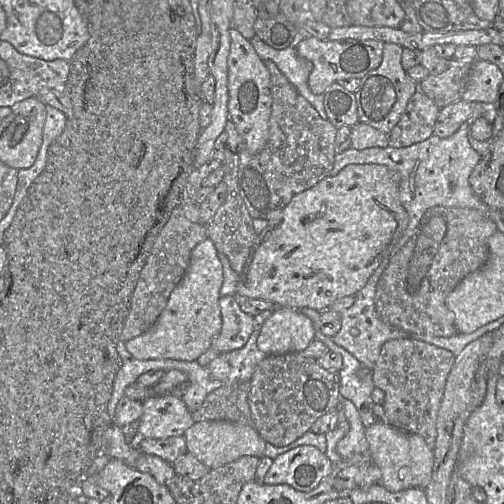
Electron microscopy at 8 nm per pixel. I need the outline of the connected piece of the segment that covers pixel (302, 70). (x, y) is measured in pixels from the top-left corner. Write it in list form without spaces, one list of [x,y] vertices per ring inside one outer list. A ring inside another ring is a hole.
[[[298,28],[291,46],[284,49],[275,49],[267,45],[257,35],[249,41],[258,56],[263,61],[273,61],[288,81],[316,109],[320,117],[327,119],[324,107],[324,94],[314,94],[308,86],[308,78],[313,69],[313,64],[301,57],[296,50],[298,44],[308,36],[311,35],[303,28]]]

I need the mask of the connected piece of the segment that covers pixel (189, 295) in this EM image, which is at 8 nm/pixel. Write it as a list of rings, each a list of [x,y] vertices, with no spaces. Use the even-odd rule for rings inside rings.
[[[206,238],[192,250],[188,269],[171,292],[155,324],[143,334],[125,342],[129,353],[138,360],[197,360],[210,348],[221,330],[219,299],[222,283],[223,266],[218,251],[213,241]]]

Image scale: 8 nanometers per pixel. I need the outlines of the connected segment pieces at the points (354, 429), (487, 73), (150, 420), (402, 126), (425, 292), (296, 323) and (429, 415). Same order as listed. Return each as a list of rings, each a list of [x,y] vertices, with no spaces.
[[[341,400],[339,406],[345,412],[346,421],[349,423],[349,431],[336,445],[338,454],[343,460],[352,457],[354,453],[366,456],[368,443],[365,438],[365,427],[357,408],[350,400]]]
[[[474,60],[462,100],[494,103],[503,81],[501,70],[493,63]]]
[[[173,394],[152,396],[143,402],[142,415],[136,422],[139,438],[167,439],[183,436],[194,424],[185,403]]]
[[[420,89],[409,99],[400,120],[389,134],[388,146],[409,147],[434,135],[433,130],[440,108]]]
[[[443,206],[428,209],[406,244],[399,250],[394,248],[389,264],[378,281],[375,308],[380,319],[388,325],[418,335],[451,337],[458,334],[454,314],[448,309],[446,298],[467,275],[486,264],[489,238],[496,231],[495,223],[475,209]]]
[[[275,308],[261,327],[257,346],[266,356],[299,353],[314,338],[312,321],[299,309]]]
[[[394,339],[382,346],[373,368],[374,385],[385,394],[383,407],[389,423],[403,431],[421,435],[431,450],[437,437],[439,408],[455,359],[451,351],[424,341]]]

